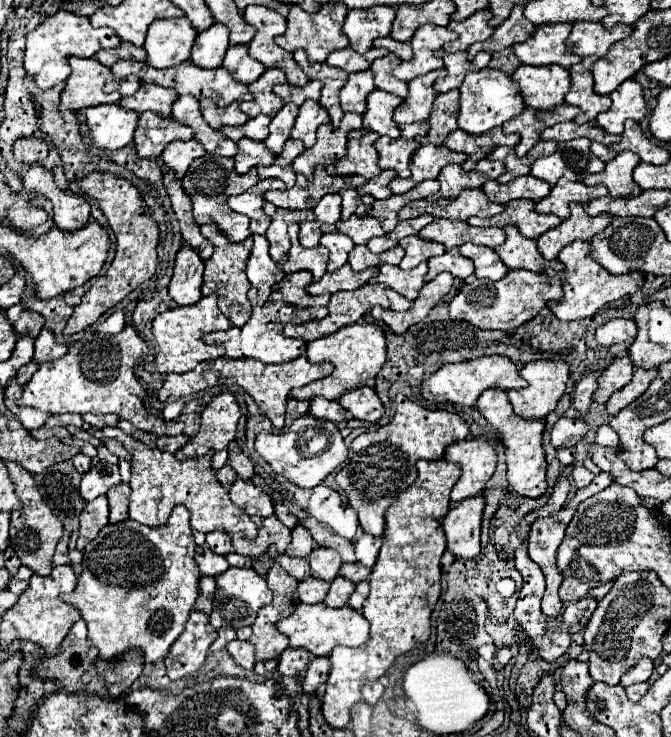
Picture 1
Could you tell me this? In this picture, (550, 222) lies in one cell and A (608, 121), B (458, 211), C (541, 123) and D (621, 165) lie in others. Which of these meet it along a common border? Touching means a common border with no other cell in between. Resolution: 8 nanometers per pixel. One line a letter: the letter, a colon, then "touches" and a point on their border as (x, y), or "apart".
A: apart
B: touches (487, 217)
C: apart
D: apart

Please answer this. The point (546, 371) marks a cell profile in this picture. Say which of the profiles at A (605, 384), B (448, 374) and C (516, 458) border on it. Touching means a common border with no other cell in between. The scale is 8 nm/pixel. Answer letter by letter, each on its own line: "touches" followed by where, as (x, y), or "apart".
A: apart
B: touches (524, 381)
C: touches (517, 414)

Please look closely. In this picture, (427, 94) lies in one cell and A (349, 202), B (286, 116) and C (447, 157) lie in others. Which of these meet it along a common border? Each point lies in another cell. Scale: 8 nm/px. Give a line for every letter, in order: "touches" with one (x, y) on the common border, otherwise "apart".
A: apart
B: apart
C: apart

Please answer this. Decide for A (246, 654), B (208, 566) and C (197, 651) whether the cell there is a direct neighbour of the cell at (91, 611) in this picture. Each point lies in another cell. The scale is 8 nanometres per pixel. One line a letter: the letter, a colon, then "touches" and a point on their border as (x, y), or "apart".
A: apart
B: touches (196, 562)
C: touches (179, 635)

